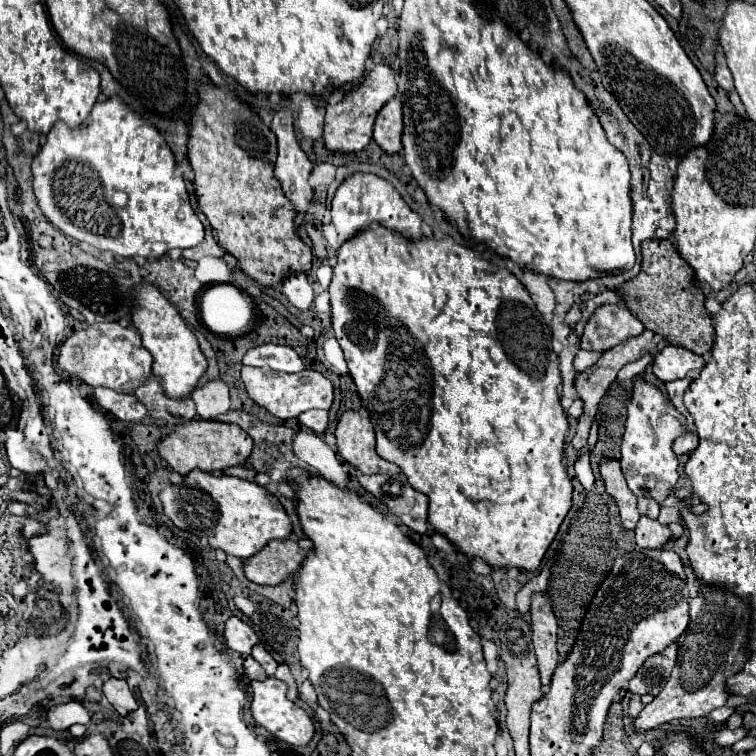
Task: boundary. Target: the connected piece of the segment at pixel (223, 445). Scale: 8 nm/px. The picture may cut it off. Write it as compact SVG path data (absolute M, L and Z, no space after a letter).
M192 420L184 426L178 426L178 430L162 440L158 444L160 456L168 462L168 466L182 476L192 472L194 468L204 470L204 472L214 472L214 470L226 470L230 466L240 466L246 462L246 458L252 454L254 442L252 438L236 424L224 424L218 420Z

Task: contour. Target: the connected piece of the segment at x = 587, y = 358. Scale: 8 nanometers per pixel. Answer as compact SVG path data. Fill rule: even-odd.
M580 350L574 358L574 370L576 370L576 376L580 376L582 372L586 372L592 364L596 364L596 360L600 358L600 352L586 352L586 350Z

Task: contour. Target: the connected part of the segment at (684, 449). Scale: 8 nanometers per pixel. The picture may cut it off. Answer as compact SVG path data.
M688 432L688 434L680 436L680 438L674 442L674 452L676 452L676 456L684 456L684 454L694 452L696 446L698 446L698 436L692 434L692 432Z

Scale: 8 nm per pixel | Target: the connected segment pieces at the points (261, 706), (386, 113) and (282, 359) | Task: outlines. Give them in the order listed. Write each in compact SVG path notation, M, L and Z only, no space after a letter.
M266 678L262 682L252 680L250 686L252 686L252 706L250 706L250 710L252 710L254 720L260 726L264 726L268 732L272 732L278 740L288 742L292 746L306 746L312 740L314 724L312 724L310 716L306 714L304 708L300 708L296 702L290 702L286 698L288 686L284 682L280 682L278 678Z
M392 98L378 112L378 118L374 122L374 140L384 152L396 154L402 150L400 138L402 138L402 104L400 100Z
M262 344L250 348L242 364L248 366L268 366L278 372L300 372L304 370L304 362L290 346L278 346L278 344Z

